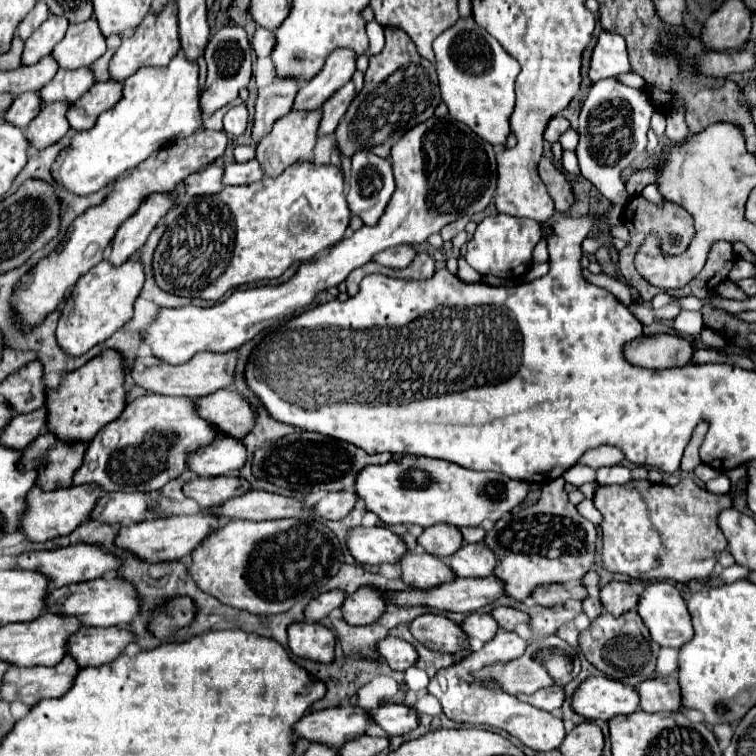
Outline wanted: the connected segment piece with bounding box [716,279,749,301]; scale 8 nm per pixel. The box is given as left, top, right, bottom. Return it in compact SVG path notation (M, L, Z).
M731 280L723 281L717 288L716 292L719 296L728 299L744 300L749 298L742 290L736 288L736 285Z

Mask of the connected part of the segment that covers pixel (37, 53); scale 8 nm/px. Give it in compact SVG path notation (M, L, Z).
M48 17L24 43L22 65L34 65L42 57L50 55L52 49L64 39L68 21L64 17Z

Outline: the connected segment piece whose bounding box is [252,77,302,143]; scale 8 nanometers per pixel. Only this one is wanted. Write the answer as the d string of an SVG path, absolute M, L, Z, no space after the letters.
M282 77L268 87L258 89L258 99L256 99L256 113L254 113L254 129L252 129L252 139L258 143L274 125L274 121L282 115L286 115L292 105L294 97L302 83L294 77Z

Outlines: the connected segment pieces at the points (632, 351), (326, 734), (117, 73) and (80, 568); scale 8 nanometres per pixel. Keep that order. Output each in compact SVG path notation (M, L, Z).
M640 335L624 347L624 355L632 365L648 369L684 367L690 363L694 345L680 335Z
M358 705L348 707L328 707L322 711L306 713L296 725L294 733L310 743L326 743L334 749L342 747L346 741L352 741L364 735L370 717Z
M170 1L166 9L162 11L162 17L154 21L150 27L138 27L136 33L130 39L124 39L120 49L110 59L110 79L112 81L124 81L126 77L134 75L140 67L166 67L170 59L180 51L180 37L178 37L178 17L176 17L176 3Z
M78 543L78 545L54 549L54 551L28 551L28 553L22 553L22 555L16 557L16 565L20 569L38 571L38 573L46 575L54 587L64 587L64 585L72 585L72 583L80 583L80 581L88 581L88 579L98 579L98 577L108 577L108 575L114 577L116 569L120 567L120 559L106 553L104 549L98 549L98 545Z

